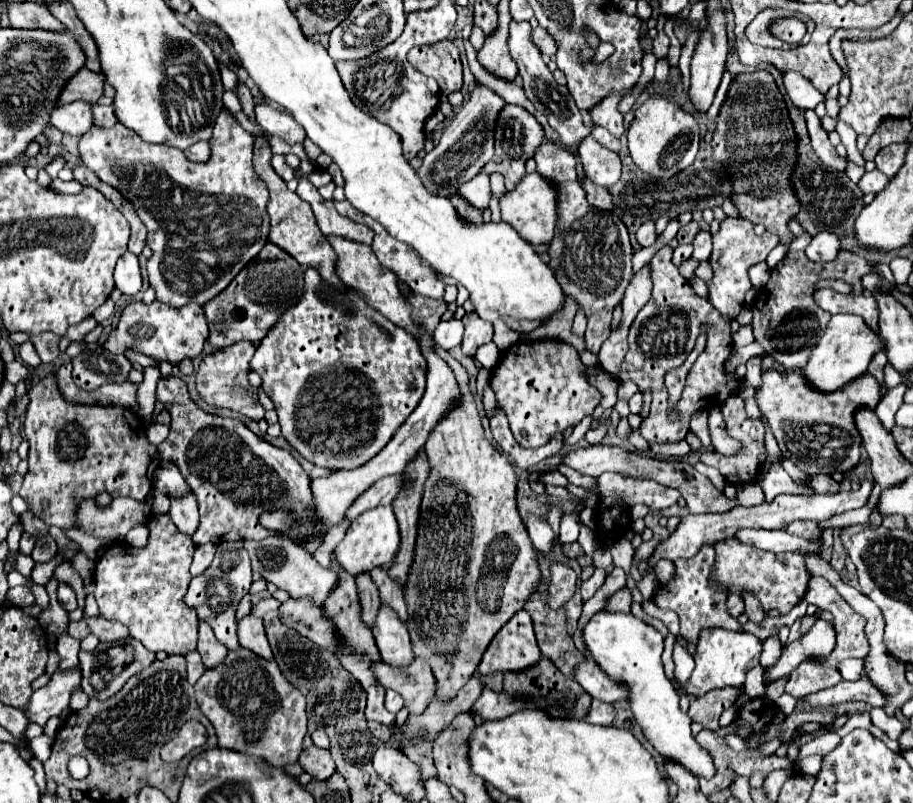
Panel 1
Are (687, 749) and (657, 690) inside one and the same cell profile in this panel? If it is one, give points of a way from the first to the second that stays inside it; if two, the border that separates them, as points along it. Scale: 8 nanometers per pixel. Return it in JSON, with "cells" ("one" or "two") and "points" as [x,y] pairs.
{"cells":"one","points":[[672,739]]}

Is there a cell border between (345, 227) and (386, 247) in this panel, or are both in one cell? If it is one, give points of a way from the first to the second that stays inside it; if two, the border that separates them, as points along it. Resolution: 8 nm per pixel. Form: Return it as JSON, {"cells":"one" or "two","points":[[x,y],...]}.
{"cells":"two","points":[[334,201],[334,206],[340,214],[352,219],[355,223],[366,224],[366,226],[372,229],[372,232],[374,232],[372,246]]}

